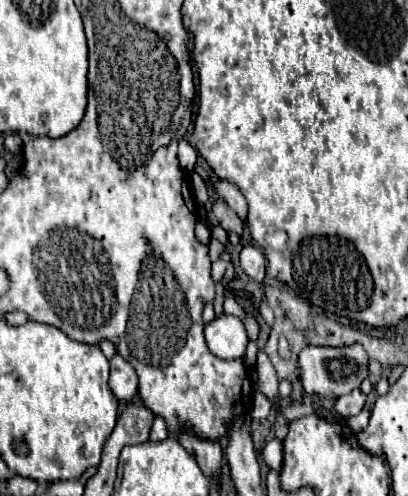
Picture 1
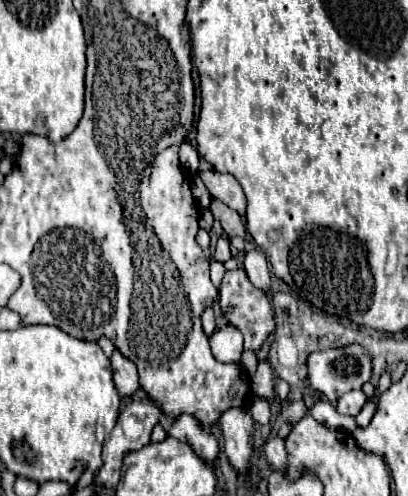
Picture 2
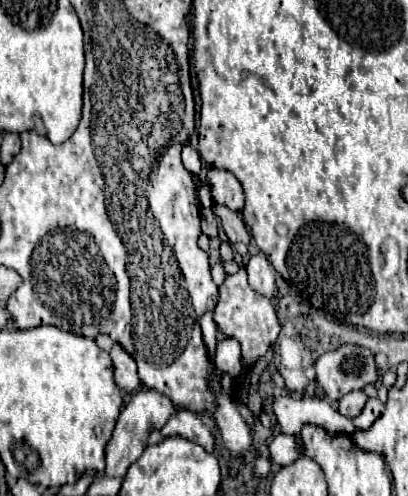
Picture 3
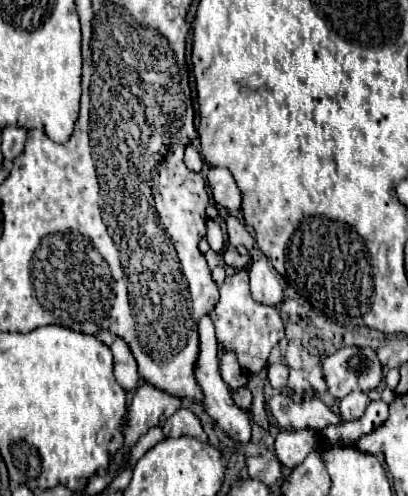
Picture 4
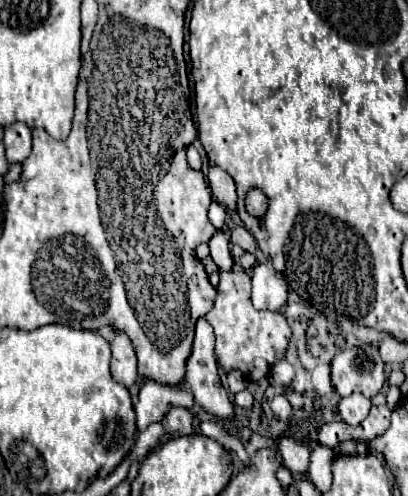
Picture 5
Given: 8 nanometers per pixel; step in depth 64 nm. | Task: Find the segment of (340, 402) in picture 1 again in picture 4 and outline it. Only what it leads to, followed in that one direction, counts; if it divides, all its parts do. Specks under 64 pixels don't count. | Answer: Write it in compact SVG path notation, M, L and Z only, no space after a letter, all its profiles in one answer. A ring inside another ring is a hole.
M350 392L340 400L340 416L344 420L358 420L368 404L370 398L366 396L366 392Z

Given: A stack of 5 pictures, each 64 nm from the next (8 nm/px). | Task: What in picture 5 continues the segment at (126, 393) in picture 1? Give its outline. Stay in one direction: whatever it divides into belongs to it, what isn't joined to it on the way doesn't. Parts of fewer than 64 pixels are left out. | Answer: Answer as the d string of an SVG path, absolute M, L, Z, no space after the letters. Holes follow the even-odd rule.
M116 332L116 338L112 342L112 376L126 388L130 388L138 378L136 352L128 336L124 336L122 332Z

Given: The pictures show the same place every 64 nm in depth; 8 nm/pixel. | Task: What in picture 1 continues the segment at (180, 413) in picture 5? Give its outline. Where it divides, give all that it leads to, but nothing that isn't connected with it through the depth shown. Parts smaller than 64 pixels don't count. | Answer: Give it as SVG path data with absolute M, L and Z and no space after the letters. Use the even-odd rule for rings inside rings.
M182 432L178 436L178 440L184 446L184 450L200 464L200 470L204 472L204 476L208 476L210 480L220 478L220 474L222 474L222 448L218 442L200 440L192 432Z

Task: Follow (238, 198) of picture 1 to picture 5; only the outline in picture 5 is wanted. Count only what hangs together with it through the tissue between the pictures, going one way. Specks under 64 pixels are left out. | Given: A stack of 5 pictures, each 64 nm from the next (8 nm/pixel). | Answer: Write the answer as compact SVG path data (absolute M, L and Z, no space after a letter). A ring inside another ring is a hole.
M212 166L208 170L208 184L210 184L210 190L212 190L212 196L216 198L216 202L224 204L230 212L236 212L236 186L234 186L234 180L232 176L218 168L218 166Z

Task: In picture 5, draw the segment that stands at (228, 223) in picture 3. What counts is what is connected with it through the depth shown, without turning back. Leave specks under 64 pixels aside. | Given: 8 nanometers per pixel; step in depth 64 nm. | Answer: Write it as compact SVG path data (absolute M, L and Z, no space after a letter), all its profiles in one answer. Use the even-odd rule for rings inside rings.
M234 226L234 228L232 228L232 238L230 238L230 242L242 246L246 252L252 252L252 254L256 252L256 240L254 240L254 236L252 236L244 226Z

